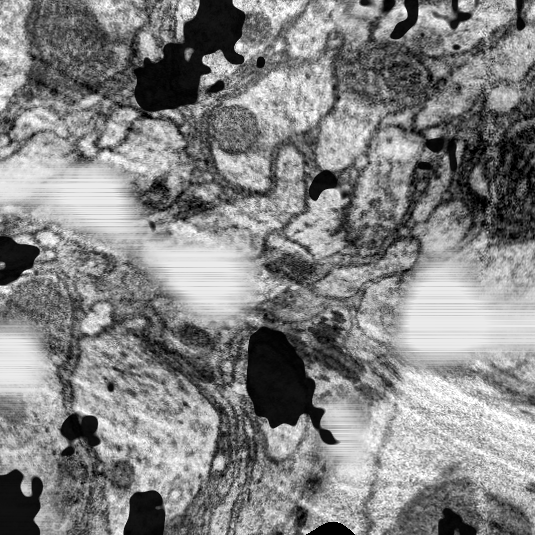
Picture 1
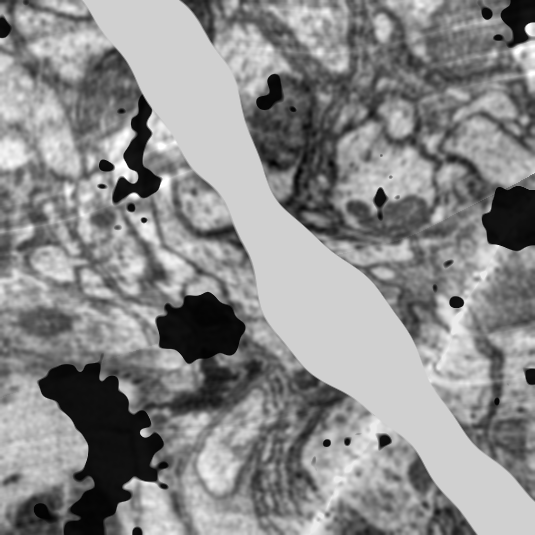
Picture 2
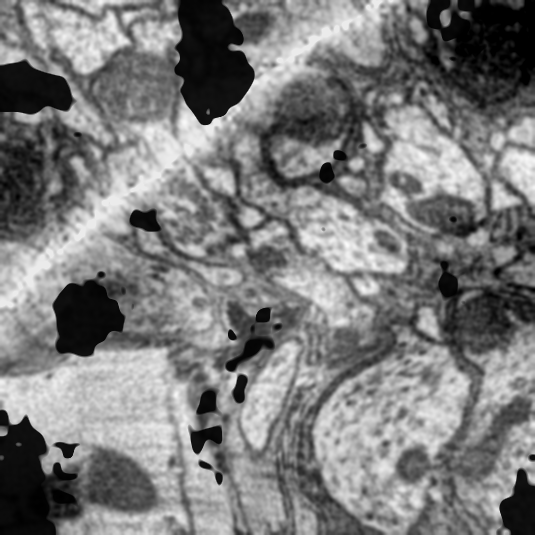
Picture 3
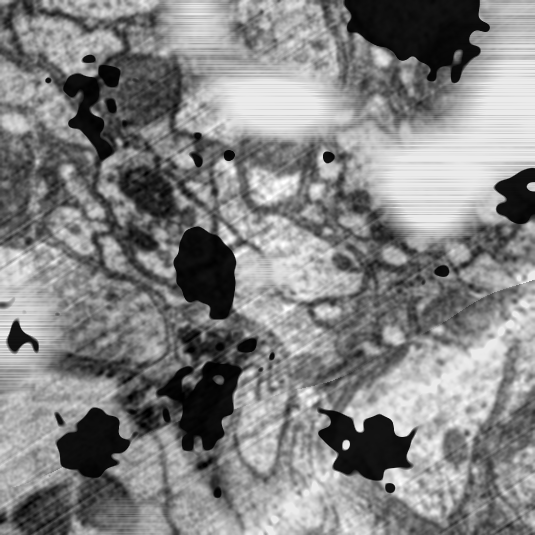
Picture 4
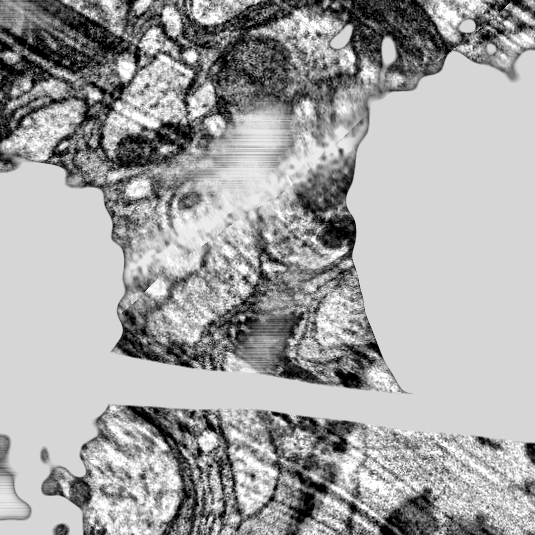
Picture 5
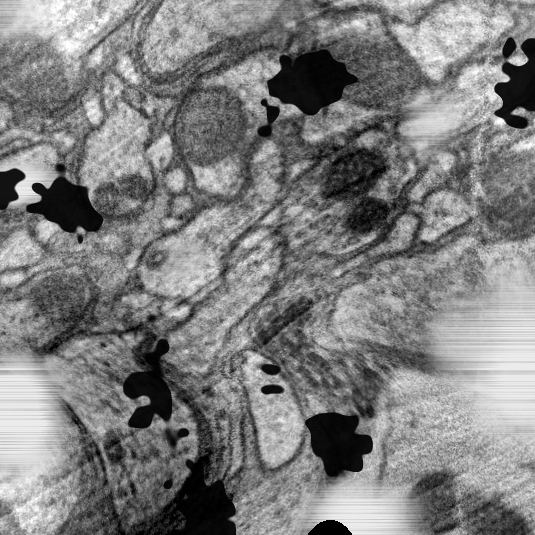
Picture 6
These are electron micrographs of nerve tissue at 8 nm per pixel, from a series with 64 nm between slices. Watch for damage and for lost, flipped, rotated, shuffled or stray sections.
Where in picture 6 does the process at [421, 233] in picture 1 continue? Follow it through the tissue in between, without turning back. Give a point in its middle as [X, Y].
[447, 207]

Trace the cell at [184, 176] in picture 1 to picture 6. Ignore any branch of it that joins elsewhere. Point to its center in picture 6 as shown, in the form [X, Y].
[114, 172]

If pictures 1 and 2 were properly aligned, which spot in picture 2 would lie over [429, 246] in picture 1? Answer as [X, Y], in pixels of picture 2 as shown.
[67, 277]

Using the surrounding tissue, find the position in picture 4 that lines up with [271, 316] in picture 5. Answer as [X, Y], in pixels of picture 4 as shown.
[211, 329]

